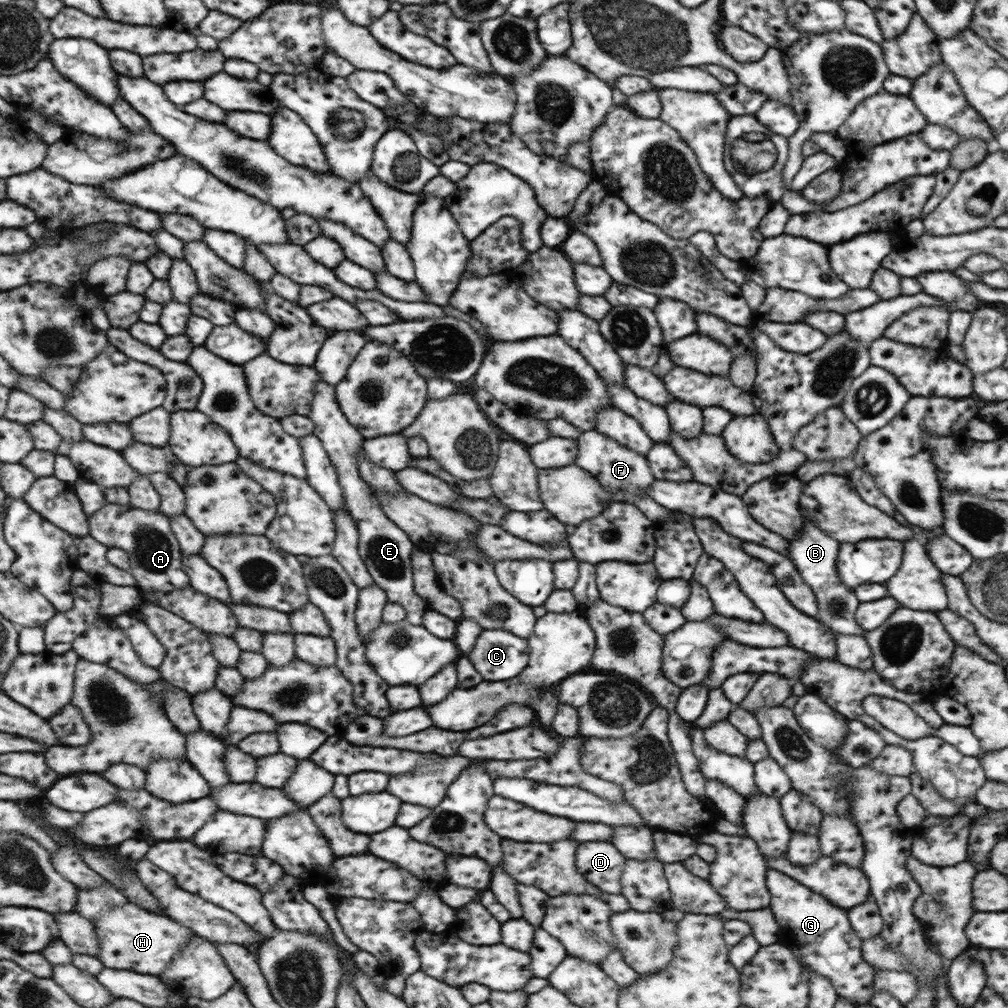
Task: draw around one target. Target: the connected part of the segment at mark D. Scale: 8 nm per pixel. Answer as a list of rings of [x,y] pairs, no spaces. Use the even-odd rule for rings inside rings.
[[[590,841],[577,845],[575,865],[578,872],[598,890],[621,893],[620,875],[625,856],[610,841]]]

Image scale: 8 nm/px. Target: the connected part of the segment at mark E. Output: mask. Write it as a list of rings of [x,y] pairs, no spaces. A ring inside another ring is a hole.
[[[318,379],[313,388],[311,409],[307,416],[313,422],[313,435],[322,441],[330,462],[336,469],[338,482],[344,493],[347,511],[356,523],[359,532],[358,552],[373,581],[384,589],[388,602],[401,604],[406,611],[405,619],[416,626],[422,624],[423,614],[429,604],[416,594],[413,585],[411,556],[415,544],[388,515],[383,513],[379,500],[373,495],[367,482],[358,472],[358,453],[363,449],[365,438],[348,422],[335,397],[335,386]]]

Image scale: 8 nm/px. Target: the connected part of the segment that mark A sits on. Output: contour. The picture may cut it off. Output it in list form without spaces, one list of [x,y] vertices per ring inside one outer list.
[[[106,502],[87,519],[92,538],[109,549],[121,548],[128,553],[129,571],[137,580],[142,596],[151,590],[167,593],[190,584],[179,539],[171,531],[171,521],[164,513]]]

